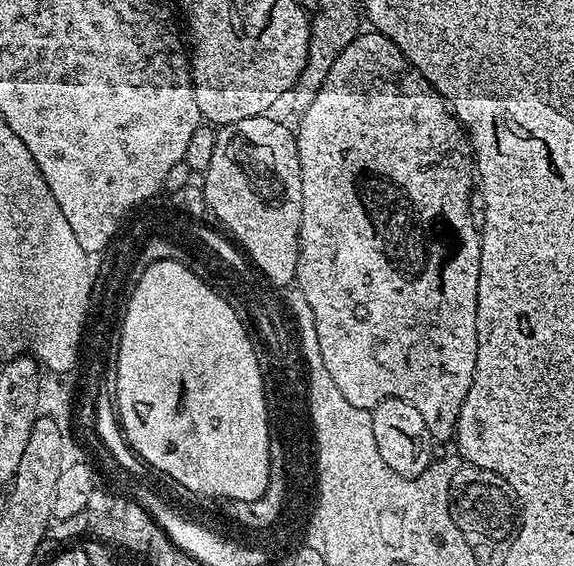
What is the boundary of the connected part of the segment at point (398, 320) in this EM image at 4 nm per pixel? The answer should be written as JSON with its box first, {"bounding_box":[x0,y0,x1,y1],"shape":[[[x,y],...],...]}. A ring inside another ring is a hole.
{"bounding_box":[294,32,480,443],"shape":[[[361,32],[357,34],[353,42],[346,44],[346,48],[342,48],[338,60],[334,60],[334,64],[330,64],[330,72],[326,72],[326,80],[322,84],[322,88],[318,88],[314,100],[299,117],[300,127],[297,125],[294,133],[296,135],[296,147],[298,148],[300,179],[302,180],[302,208],[300,209],[300,255],[298,256],[294,282],[295,285],[300,285],[299,297],[304,298],[306,304],[310,304],[310,312],[314,316],[314,328],[318,332],[318,348],[322,352],[322,364],[326,368],[326,372],[330,372],[330,380],[334,380],[334,384],[338,384],[338,392],[342,392],[342,396],[346,396],[346,400],[350,400],[350,404],[354,404],[354,408],[362,408],[370,412],[379,402],[387,398],[406,400],[406,404],[414,404],[414,408],[418,408],[422,420],[426,420],[426,428],[437,443],[444,442],[447,438],[449,441],[454,434],[456,418],[460,415],[460,409],[466,400],[466,392],[474,380],[474,364],[478,356],[476,309],[478,308],[478,276],[480,275],[480,232],[477,223],[472,223],[472,206],[468,203],[471,198],[474,198],[474,155],[470,139],[460,121],[452,113],[448,103],[425,80],[422,72],[418,72],[410,65],[404,58],[403,52],[385,34],[375,32]]]}

